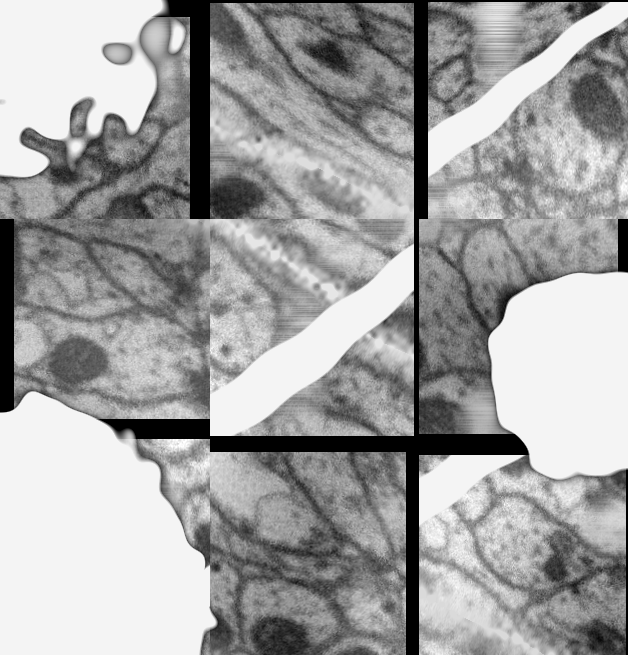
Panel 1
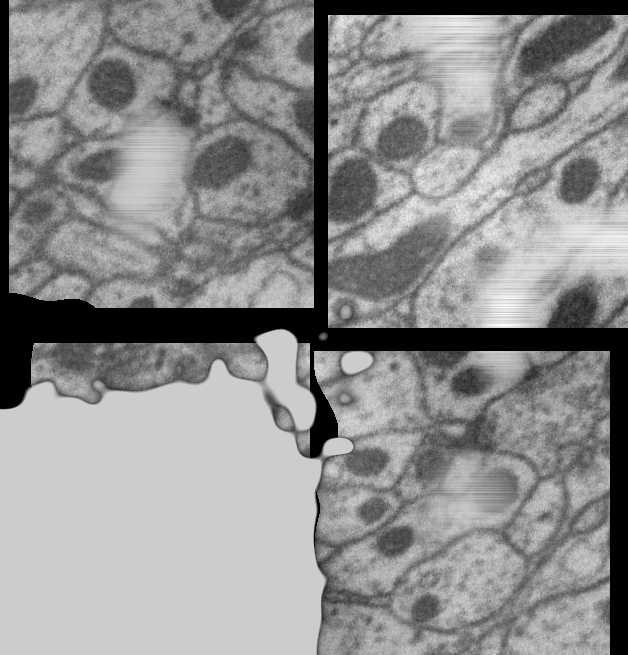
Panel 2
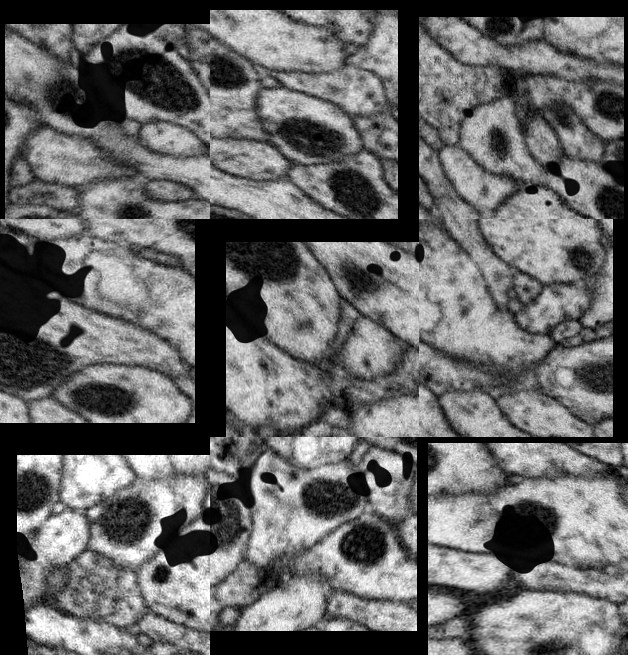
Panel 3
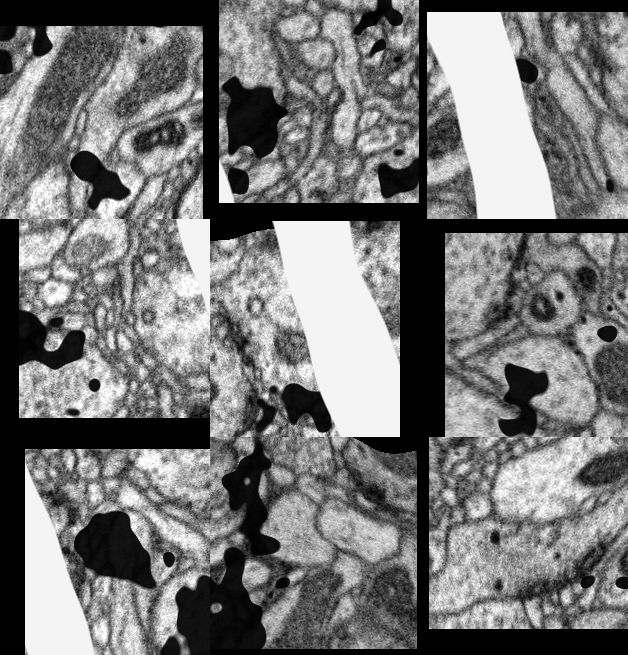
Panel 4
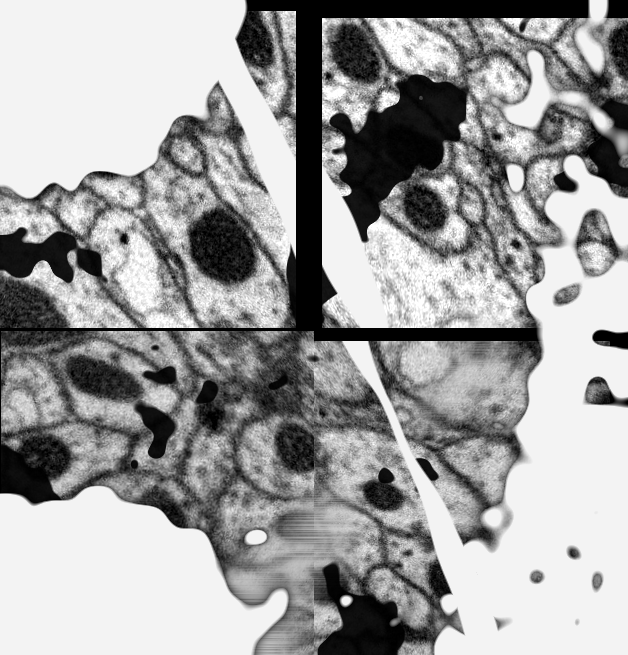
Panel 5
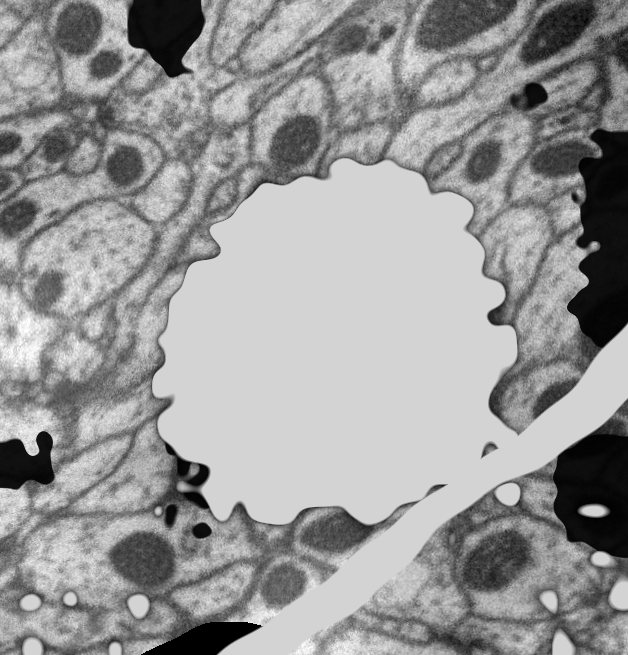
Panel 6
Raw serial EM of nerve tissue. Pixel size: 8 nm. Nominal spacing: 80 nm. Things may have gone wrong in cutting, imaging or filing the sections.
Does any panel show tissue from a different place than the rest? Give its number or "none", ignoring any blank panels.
4

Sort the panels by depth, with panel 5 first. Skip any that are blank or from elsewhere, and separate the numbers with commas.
5, 3, 6, 2, 1

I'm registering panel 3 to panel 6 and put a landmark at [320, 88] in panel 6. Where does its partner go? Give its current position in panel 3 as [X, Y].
[258, 99]

